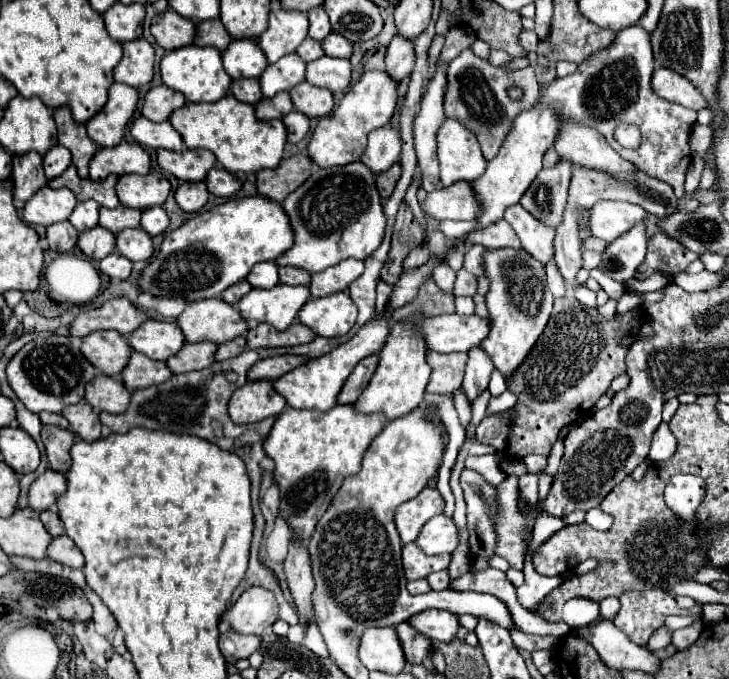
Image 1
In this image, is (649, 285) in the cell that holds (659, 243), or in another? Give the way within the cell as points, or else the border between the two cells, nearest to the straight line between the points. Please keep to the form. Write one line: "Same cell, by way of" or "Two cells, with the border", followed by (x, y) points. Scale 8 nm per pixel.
Two cells, with the border (634, 277), (637, 280), (646, 280), (654, 272), (661, 272), (662, 274), (671, 277)

